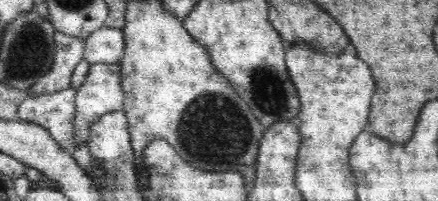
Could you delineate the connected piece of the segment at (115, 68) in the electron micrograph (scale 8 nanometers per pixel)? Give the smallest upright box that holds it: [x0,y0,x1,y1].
[75,63,124,146]

